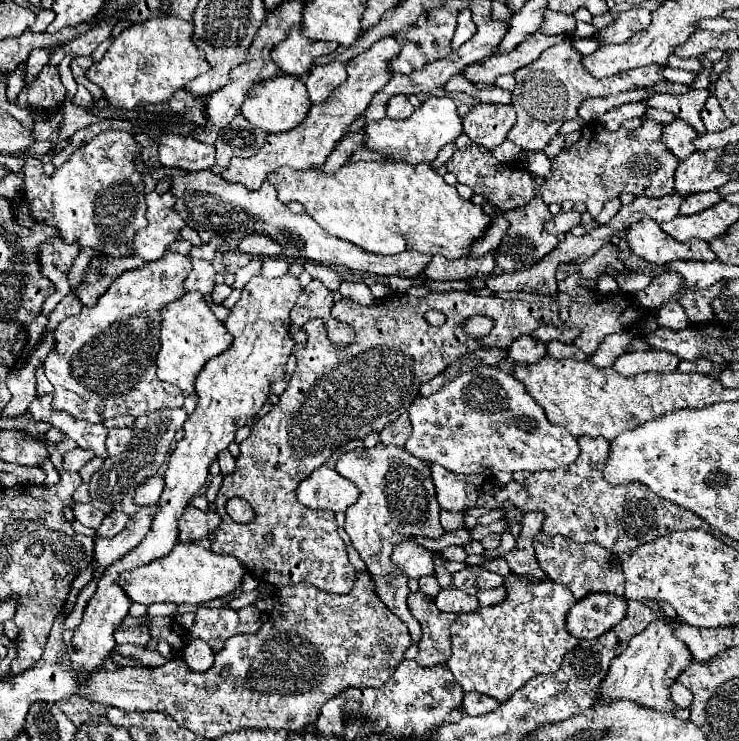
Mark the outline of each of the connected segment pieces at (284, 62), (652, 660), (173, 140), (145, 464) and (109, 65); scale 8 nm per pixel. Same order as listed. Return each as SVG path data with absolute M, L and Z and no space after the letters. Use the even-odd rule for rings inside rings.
M293 25L293 29L287 33L287 39L277 45L277 49L273 49L271 57L281 71L289 75L303 75L309 71L315 57L333 53L337 47L337 43L305 39L305 35L301 33L301 25Z
M665 619L653 621L641 635L629 641L629 647L611 661L609 673L599 683L597 705L611 705L613 701L635 701L641 707L657 709L661 713L675 713L677 705L671 701L669 687L693 661L691 651L679 639L675 639L669 623Z
M165 135L159 141L159 161L165 167L181 167L187 171L213 169L215 147L205 145L193 137Z
M159 409L153 413L141 415L135 421L133 441L131 441L129 449L117 457L107 457L103 461L103 467L91 477L89 495L91 495L93 506L107 515L113 510L112 507L115 507L115 503L121 503L135 487L141 485L141 481L157 475L161 465L167 459L175 431L183 427L185 419L187 419L185 409Z
M167 15L123 29L105 57L87 69L87 79L103 89L111 107L133 109L139 103L169 101L175 91L185 89L191 79L209 69L205 53L193 43L193 25Z

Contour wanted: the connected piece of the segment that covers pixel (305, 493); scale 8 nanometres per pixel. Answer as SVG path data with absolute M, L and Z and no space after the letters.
M329 467L315 469L301 485L297 487L297 499L301 505L315 509L315 511L345 511L353 505L359 497L359 489L349 481L343 479L337 471Z

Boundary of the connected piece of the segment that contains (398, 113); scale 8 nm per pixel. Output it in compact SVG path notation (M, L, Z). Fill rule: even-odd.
M395 95L389 99L389 105L387 105L389 119L407 119L413 111L415 111L415 107L409 103L409 99L405 95Z

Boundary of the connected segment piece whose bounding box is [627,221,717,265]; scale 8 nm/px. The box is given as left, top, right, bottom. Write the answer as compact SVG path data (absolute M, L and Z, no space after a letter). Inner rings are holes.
M639 221L629 225L627 241L635 255L655 263L667 265L673 261L715 261L715 253L705 241L681 243L667 235L655 221Z

